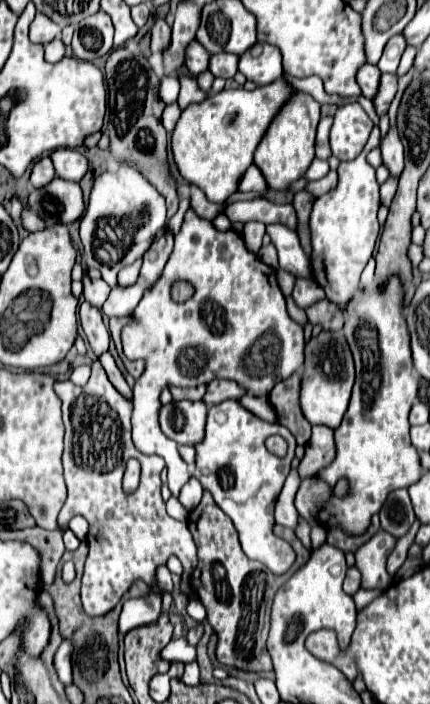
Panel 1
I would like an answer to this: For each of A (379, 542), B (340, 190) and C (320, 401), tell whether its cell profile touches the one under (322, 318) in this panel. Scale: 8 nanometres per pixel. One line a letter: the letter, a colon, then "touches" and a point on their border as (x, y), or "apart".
A: apart
B: touches (333, 302)
C: touches (331, 331)

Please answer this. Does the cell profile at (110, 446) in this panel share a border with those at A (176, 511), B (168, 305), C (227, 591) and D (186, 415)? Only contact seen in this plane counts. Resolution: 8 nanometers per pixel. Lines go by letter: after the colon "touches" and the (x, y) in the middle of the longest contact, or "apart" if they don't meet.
A: touches (171, 515)
B: touches (133, 441)
C: touches (196, 549)
D: apart

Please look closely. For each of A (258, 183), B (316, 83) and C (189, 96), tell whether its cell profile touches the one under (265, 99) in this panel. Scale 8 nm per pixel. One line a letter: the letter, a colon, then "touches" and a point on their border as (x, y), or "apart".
A: touches (242, 177)
B: touches (290, 83)
C: touches (195, 102)

